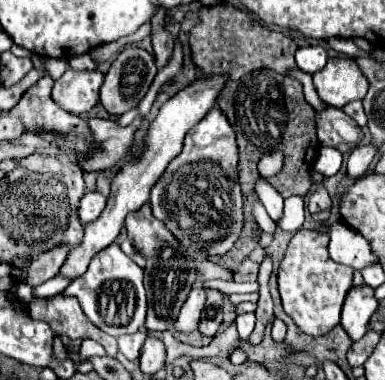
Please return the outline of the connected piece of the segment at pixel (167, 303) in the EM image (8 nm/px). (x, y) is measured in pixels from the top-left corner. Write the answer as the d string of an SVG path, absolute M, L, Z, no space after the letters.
M143 204L139 210L131 212L125 220L129 240L137 248L137 252L147 260L145 266L145 290L147 290L147 322L145 328L151 332L163 332L173 330L173 322L177 318L177 312L181 310L183 302L187 300L191 286L195 284L195 262L191 254L177 242L175 236L171 236L165 226L161 226L159 220L153 218L149 204Z

